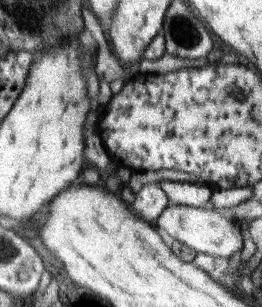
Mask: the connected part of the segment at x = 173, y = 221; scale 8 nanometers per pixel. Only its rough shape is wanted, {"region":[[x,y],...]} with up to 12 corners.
{"region":[[169,205],[157,226],[197,253],[243,249],[236,220],[212,207]]}

